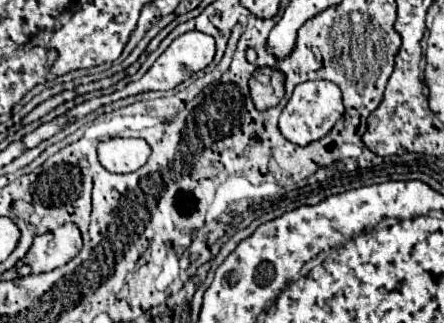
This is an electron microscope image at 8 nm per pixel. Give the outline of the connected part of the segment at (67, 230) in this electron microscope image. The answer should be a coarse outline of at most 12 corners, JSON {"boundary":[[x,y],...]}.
{"boundary":[[74,223],[38,235],[22,261],[32,273],[66,265],[80,253]]}

